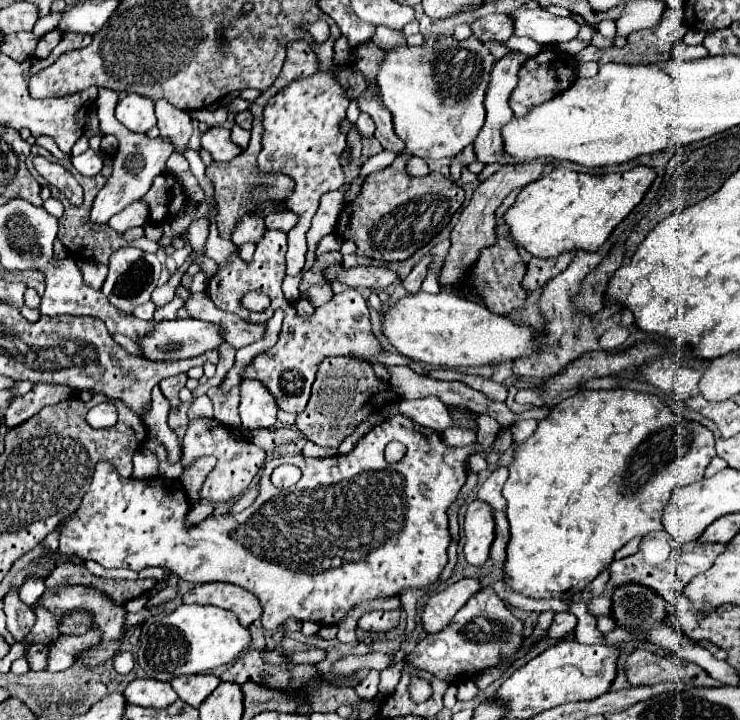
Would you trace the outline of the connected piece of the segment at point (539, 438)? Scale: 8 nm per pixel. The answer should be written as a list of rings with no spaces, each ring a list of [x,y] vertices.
[[[582,390],[580,394],[572,398],[564,398],[558,402],[550,416],[538,422],[536,432],[518,448],[512,464],[510,464],[510,476],[504,484],[504,498],[508,500],[508,520],[510,520],[510,542],[508,542],[508,558],[506,558],[506,576],[508,576],[508,586],[524,596],[532,598],[560,598],[566,600],[574,592],[586,588],[604,568],[610,566],[614,560],[614,552],[622,548],[628,540],[636,536],[646,536],[652,530],[664,530],[662,516],[664,510],[672,498],[672,492],[688,486],[700,478],[704,478],[704,470],[710,464],[710,460],[716,456],[714,450],[714,432],[704,428],[698,422],[686,422],[674,414],[674,410],[656,394],[644,394],[644,392],[634,392],[634,390]]]

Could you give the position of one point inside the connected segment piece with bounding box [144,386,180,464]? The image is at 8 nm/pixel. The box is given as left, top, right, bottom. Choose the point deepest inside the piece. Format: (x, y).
(156, 417)

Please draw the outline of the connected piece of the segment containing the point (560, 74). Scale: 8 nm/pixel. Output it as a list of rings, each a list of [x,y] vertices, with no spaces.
[[[554,48],[532,56],[532,58],[520,68],[520,82],[518,82],[518,86],[516,86],[516,90],[512,92],[512,98],[510,98],[514,116],[516,116],[516,118],[524,118],[524,116],[526,116],[524,112],[528,112],[528,110],[532,110],[534,106],[540,106],[540,104],[552,100],[554,96],[558,96],[560,92],[564,92],[566,88],[570,88],[572,82],[574,82],[574,78],[576,78],[574,56],[556,52]]]

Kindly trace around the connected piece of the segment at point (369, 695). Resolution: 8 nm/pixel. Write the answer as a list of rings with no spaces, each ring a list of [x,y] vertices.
[[[371,670],[366,674],[366,678],[354,688],[354,692],[360,696],[362,702],[370,702],[378,693],[378,685],[380,682],[380,673],[376,670]]]

